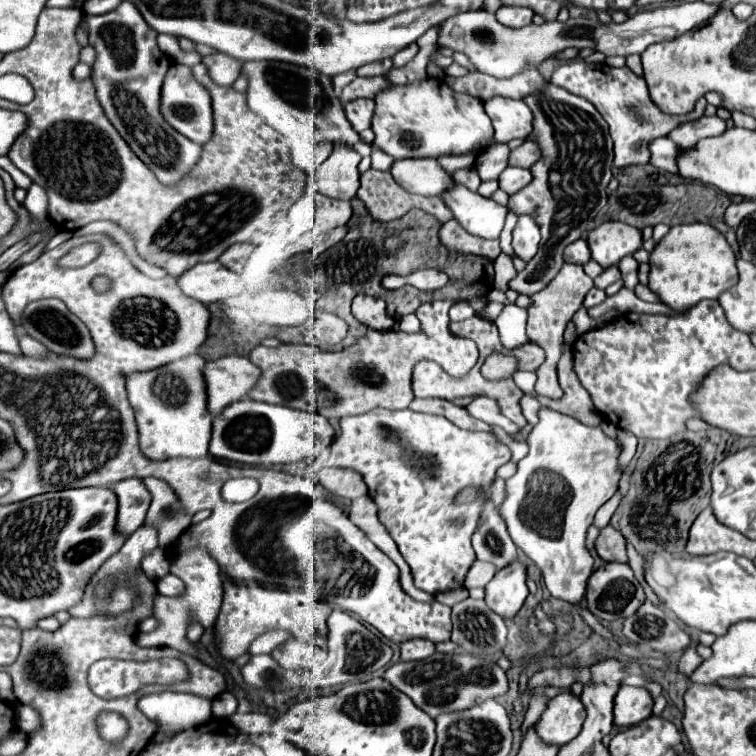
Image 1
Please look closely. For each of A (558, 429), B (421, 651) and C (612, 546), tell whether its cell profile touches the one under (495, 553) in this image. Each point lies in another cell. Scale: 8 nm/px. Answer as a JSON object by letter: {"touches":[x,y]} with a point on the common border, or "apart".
{"A":{"touches":[507,529]},"B":"apart","C":"apart"}

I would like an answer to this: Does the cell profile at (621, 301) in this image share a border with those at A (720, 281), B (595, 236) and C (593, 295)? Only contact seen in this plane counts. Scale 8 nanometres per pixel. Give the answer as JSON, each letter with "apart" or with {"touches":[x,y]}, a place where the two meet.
{"A":{"touches":[671,307]},"B":"apart","C":{"touches":[597,303]}}

